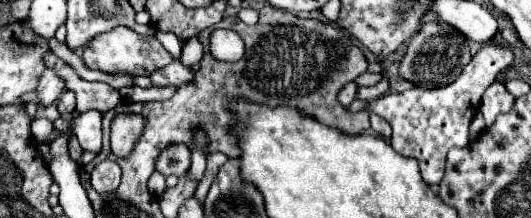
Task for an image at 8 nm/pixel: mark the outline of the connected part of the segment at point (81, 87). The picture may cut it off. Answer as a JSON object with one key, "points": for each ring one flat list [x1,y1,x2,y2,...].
{"points":[[49,52,45,64,53,68,65,82,67,88,77,94,77,110,87,112,87,110,99,110,107,112,109,108,115,108,119,104,119,92,111,88,105,82,85,82,81,80,71,66,67,66,63,60,59,60,53,52]]}

